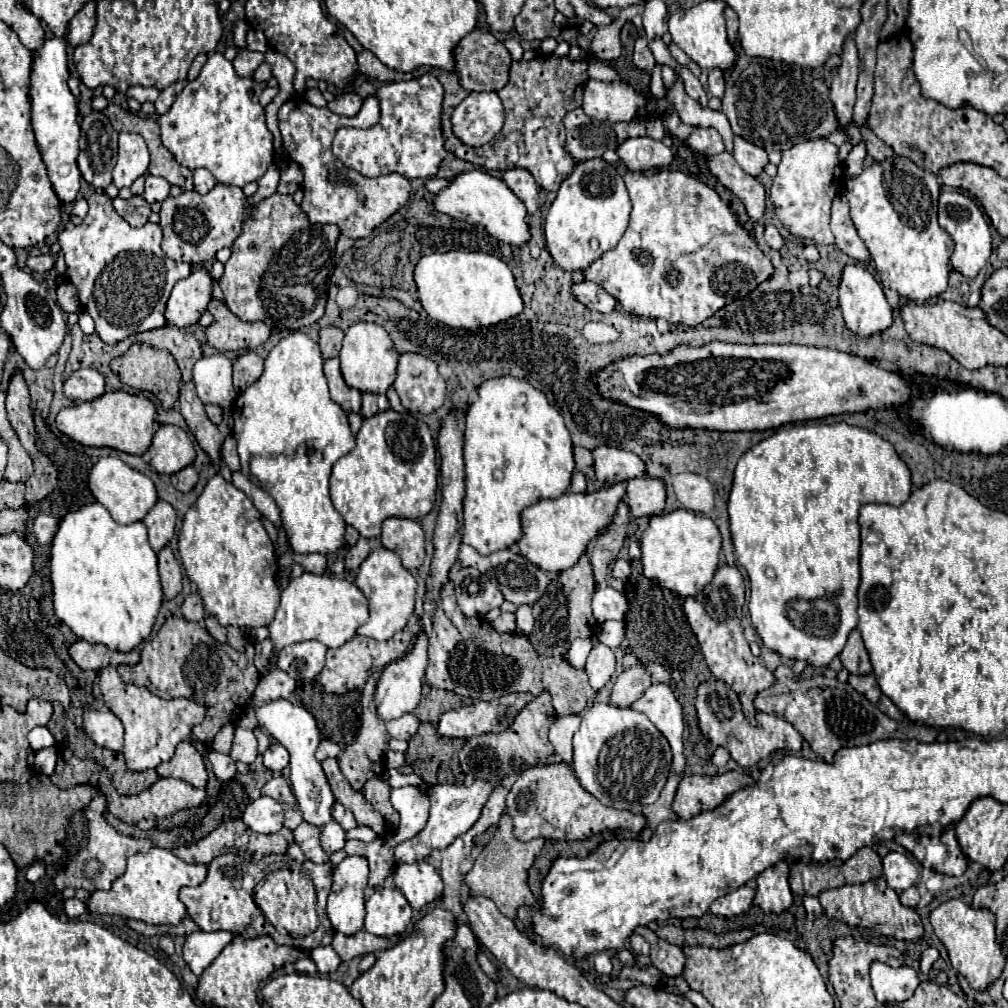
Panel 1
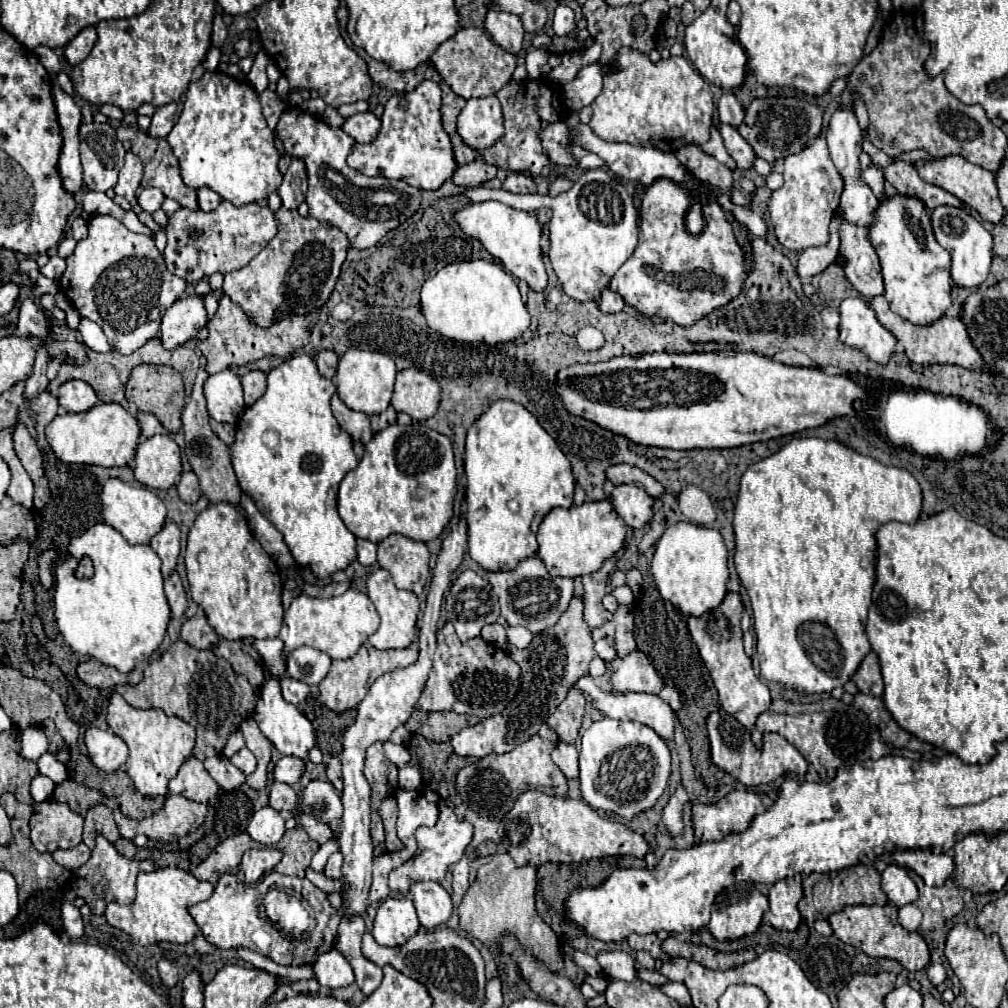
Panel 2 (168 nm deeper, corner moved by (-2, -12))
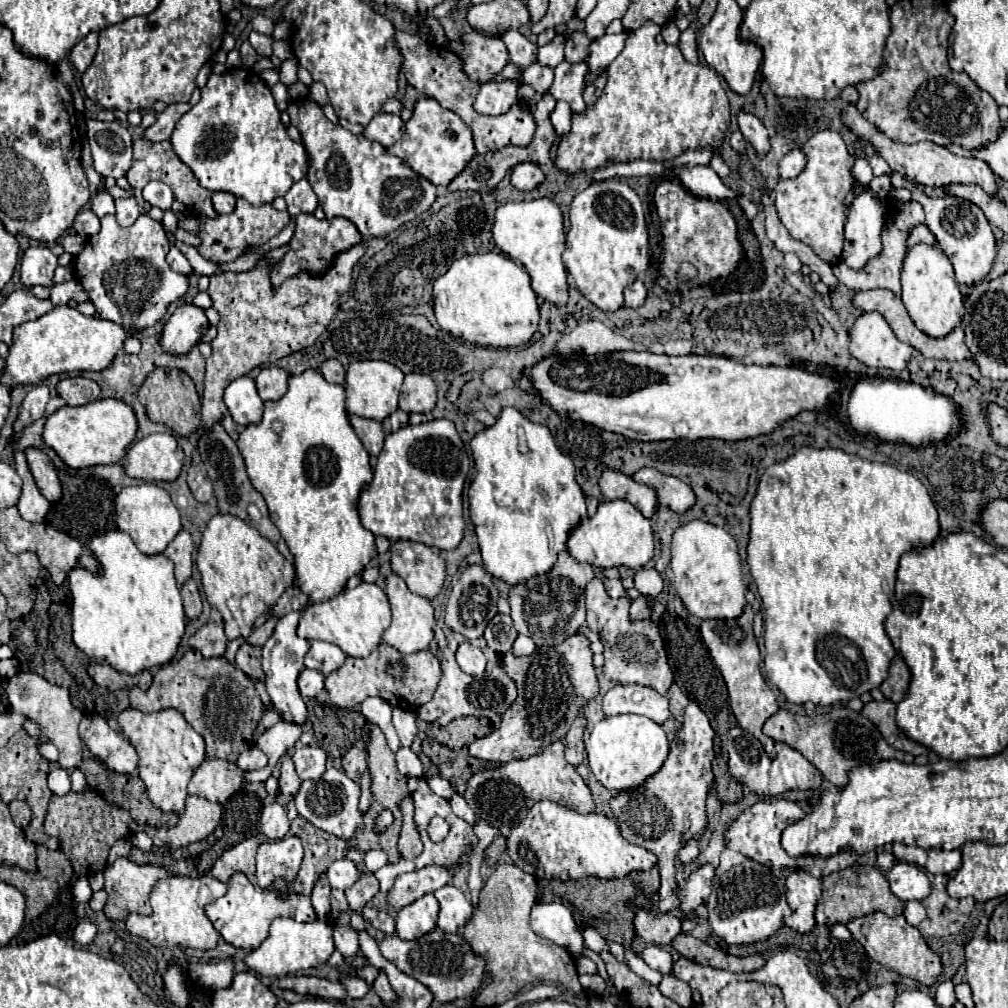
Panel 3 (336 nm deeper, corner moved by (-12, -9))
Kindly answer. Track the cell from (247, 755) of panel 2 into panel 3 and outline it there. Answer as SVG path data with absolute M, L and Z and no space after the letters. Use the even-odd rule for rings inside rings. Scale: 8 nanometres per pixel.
M252 745L240 753L236 765L244 771L252 771L252 769L262 769L266 763L268 763L268 757L256 745Z

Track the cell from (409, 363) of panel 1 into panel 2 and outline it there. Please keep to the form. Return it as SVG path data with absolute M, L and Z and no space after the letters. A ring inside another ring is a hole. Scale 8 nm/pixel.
M414 368L396 374L396 390L392 396L396 412L406 412L414 420L426 420L436 414L438 402L440 388L430 376Z

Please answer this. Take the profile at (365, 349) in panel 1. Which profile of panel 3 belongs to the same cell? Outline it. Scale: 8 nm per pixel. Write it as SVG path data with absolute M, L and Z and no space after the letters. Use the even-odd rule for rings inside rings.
M372 359L352 361L348 365L346 383L344 383L348 413L364 415L364 417L376 419L376 421L386 419L392 411L398 409L398 395L400 395L402 379L404 379L404 373L388 361L372 361Z

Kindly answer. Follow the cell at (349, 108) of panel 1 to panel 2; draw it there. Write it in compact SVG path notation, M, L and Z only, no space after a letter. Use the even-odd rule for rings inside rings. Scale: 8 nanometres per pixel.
M372 112L354 114L354 116L346 118L342 130L344 130L348 136L352 136L356 142L366 144L366 142L372 142L374 138L378 138L380 120L378 120Z

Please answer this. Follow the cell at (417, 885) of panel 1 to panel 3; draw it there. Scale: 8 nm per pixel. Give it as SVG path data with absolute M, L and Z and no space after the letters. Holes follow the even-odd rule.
M444 885L442 889L434 891L434 897L440 903L436 927L440 927L446 933L456 933L456 929L464 925L472 915L470 901L454 885Z

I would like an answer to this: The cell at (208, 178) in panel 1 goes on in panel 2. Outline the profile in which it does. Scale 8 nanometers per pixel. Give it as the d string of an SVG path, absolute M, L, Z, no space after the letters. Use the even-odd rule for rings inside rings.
M200 188L200 190L198 190L198 204L200 204L200 210L212 212L212 210L218 208L220 202L222 202L222 198L220 198L214 190L210 190L210 188Z

